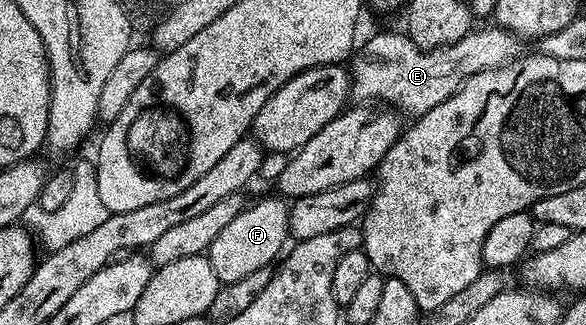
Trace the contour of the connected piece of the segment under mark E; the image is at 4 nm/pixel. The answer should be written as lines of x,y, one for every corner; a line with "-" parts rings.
480,28
471,30
464,38
460,38
460,42
427,52
416,46
416,42
412,42
405,31
376,33
363,48
361,45
353,53
353,99
358,102
381,102
401,110
407,117
417,118
432,110
432,106
440,106
440,102
456,94
463,82
472,78
472,74
486,68
497,68
523,55
523,41
507,28

